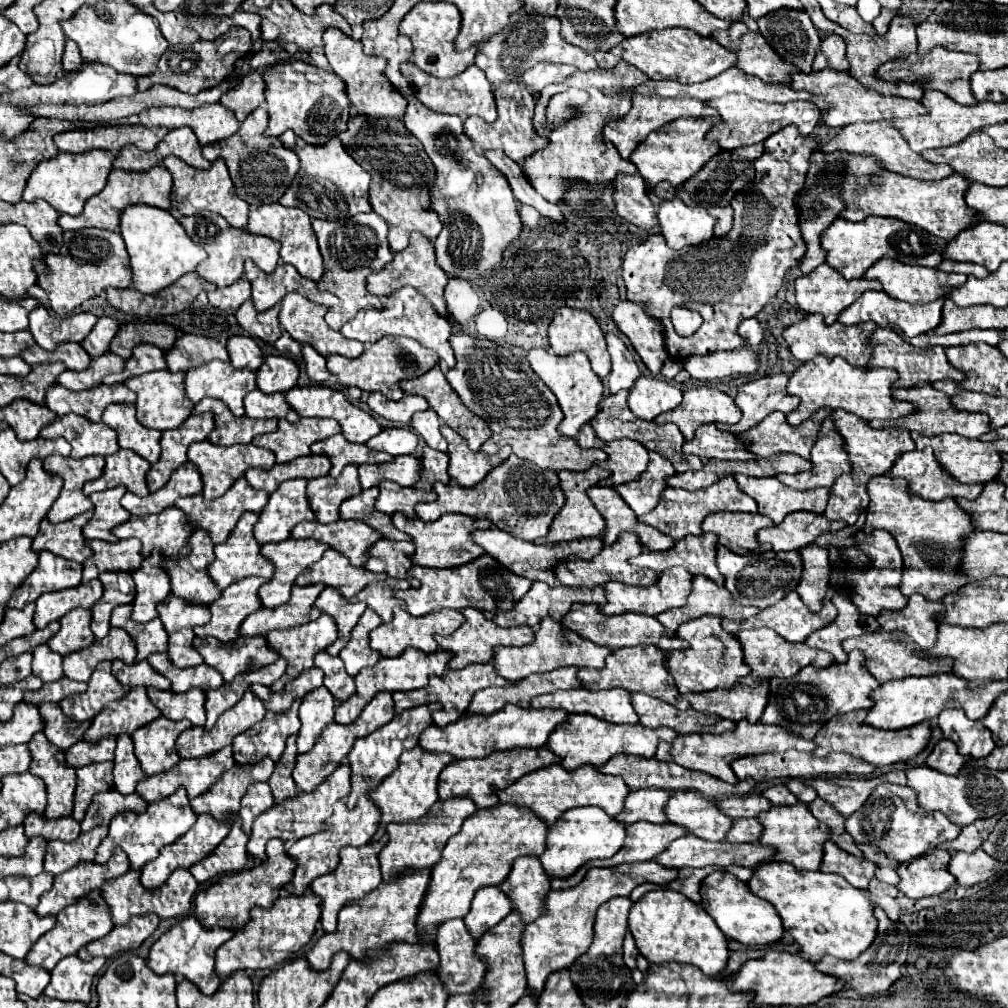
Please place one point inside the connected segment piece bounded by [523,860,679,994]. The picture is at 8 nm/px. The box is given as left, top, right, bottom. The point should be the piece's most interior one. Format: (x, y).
(554, 941)

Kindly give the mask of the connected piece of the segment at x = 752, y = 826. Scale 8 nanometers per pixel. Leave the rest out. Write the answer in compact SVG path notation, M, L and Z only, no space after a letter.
M757 818L733 820L733 828L727 834L729 842L757 842L761 838L761 824Z

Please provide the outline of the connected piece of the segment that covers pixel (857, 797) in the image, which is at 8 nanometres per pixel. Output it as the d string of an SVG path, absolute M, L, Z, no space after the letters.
M895 770L887 776L877 778L809 778L803 782L847 818L849 814L859 810L871 790L885 780L893 784L905 784L905 772Z

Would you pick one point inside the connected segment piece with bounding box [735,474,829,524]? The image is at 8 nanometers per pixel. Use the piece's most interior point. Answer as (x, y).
(776, 500)

